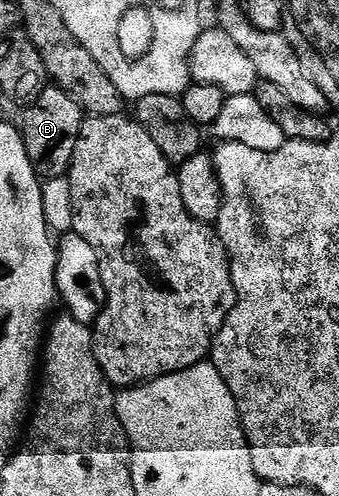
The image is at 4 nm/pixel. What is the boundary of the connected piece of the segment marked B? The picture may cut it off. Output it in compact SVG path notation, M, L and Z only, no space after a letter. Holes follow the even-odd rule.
M47 86L41 95L23 112L21 131L27 153L32 161L43 163L42 171L51 178L63 178L68 175L71 160L75 157L75 142L83 131L85 111L74 97L58 86ZM35 104L35 105L34 105ZM40 160L40 161L39 161Z

